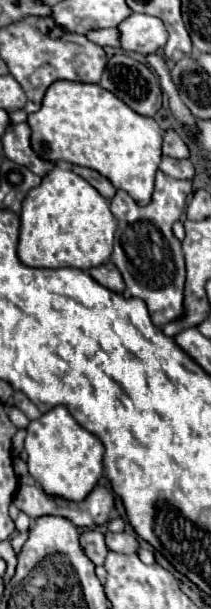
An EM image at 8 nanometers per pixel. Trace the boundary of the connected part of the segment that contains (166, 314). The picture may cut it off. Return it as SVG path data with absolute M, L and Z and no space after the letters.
M162 171L156 175L156 189L152 201L142 207L126 191L118 191L110 209L118 219L118 229L114 237L112 263L124 277L126 289L132 297L142 299L148 305L150 319L156 327L178 321L184 317L184 255L180 241L172 233L172 225L180 219L180 213L186 205L186 195L192 191L190 181L178 181Z

